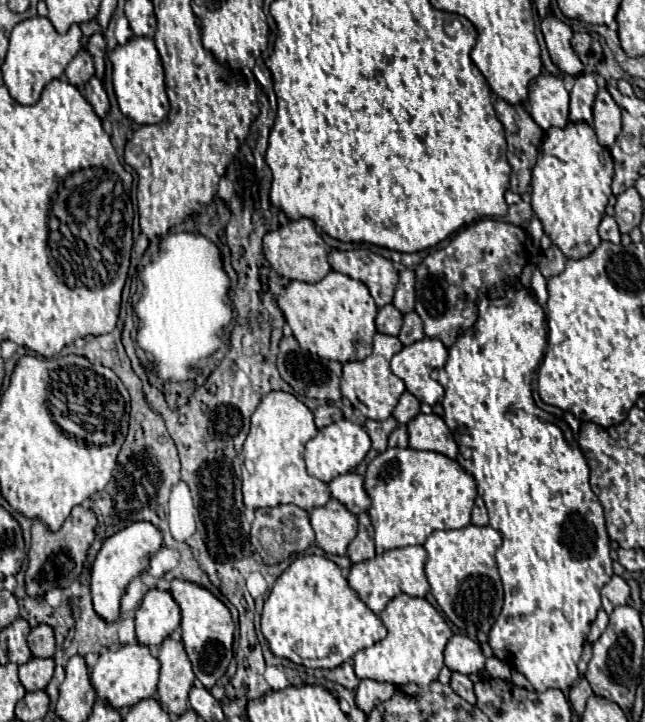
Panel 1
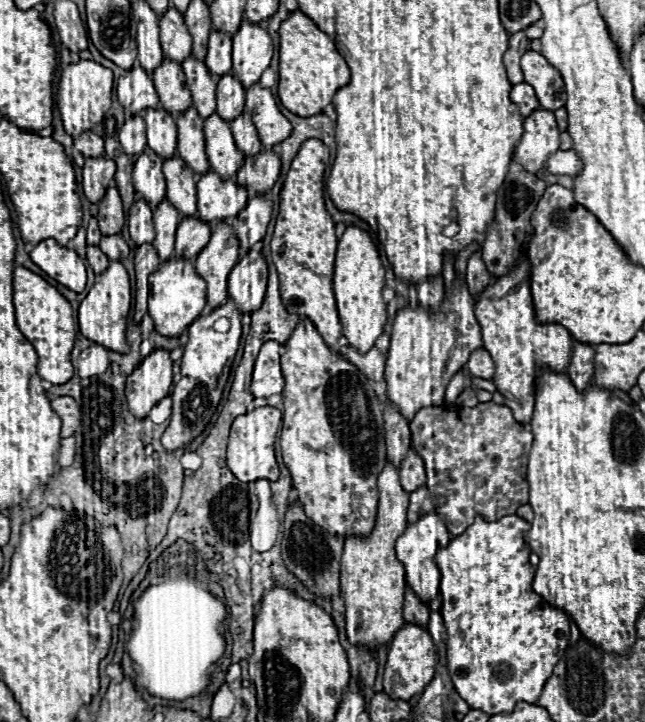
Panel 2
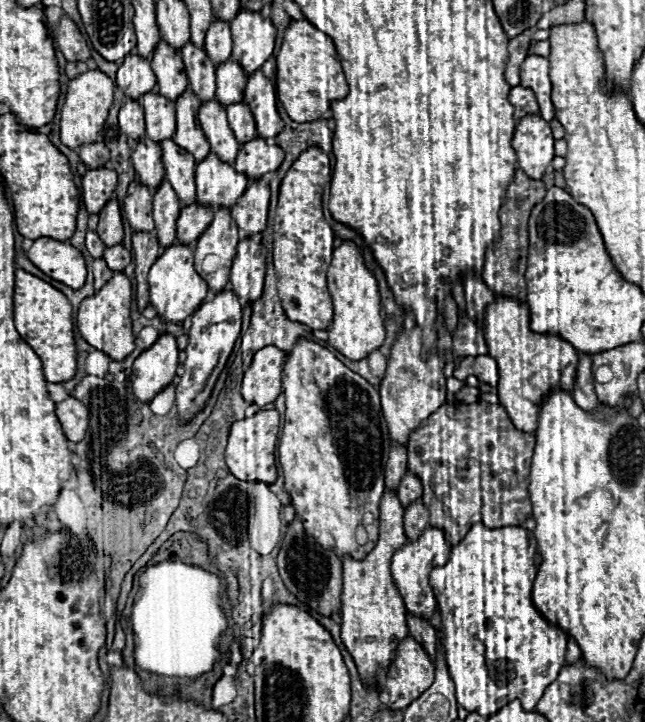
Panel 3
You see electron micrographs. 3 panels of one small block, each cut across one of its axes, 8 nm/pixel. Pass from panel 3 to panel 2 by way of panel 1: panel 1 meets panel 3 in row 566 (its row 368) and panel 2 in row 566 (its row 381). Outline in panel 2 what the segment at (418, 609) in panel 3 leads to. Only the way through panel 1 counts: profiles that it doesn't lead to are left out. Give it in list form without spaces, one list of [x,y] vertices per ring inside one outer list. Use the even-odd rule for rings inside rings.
[[[428,512],[418,522],[410,524],[406,528],[406,532],[396,540],[396,558],[404,566],[406,584],[410,586],[410,590],[414,590],[414,594],[418,596],[418,600],[424,602],[424,604],[432,602],[438,596],[440,572],[438,572],[438,568],[434,564],[434,556],[436,556],[438,548],[446,548],[448,542],[450,542],[450,532],[446,530],[442,518],[436,512]]]

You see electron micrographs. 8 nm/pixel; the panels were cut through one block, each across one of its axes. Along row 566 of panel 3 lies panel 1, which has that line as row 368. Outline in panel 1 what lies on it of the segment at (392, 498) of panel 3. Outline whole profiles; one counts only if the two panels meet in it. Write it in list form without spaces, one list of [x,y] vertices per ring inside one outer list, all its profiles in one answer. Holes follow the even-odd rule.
[[[374,334],[374,350],[372,354],[362,360],[362,362],[346,362],[344,364],[344,374],[340,380],[340,390],[342,396],[350,400],[352,406],[356,406],[366,418],[370,420],[386,420],[392,416],[404,388],[404,382],[392,374],[390,370],[390,360],[394,356],[394,352],[402,350],[402,342],[396,336],[388,336],[388,334]]]

